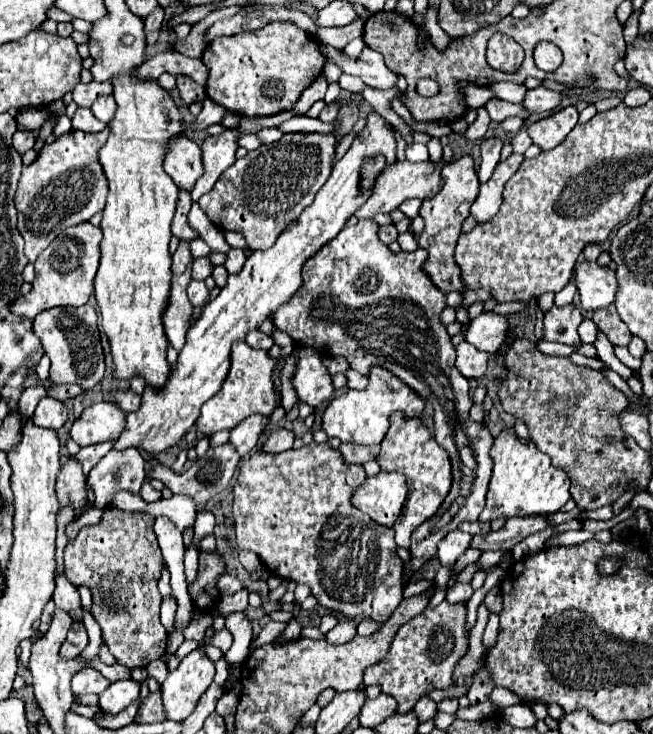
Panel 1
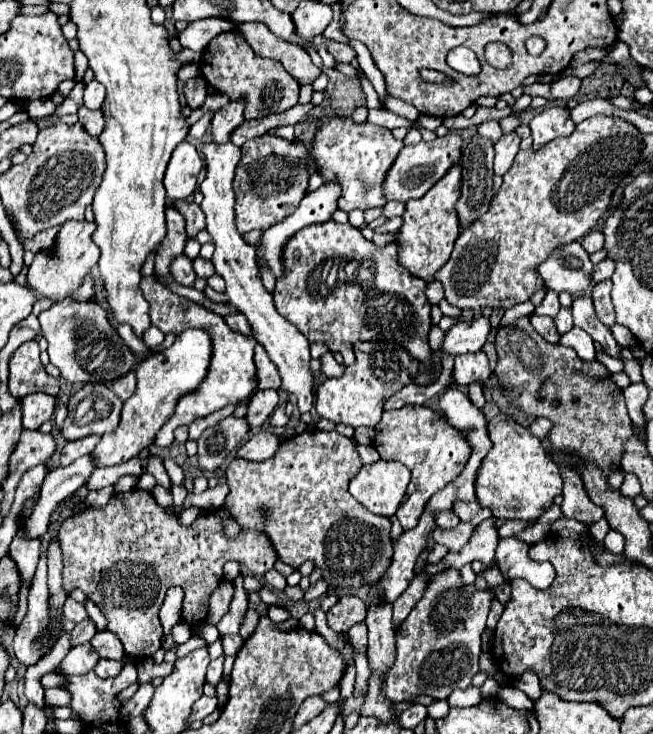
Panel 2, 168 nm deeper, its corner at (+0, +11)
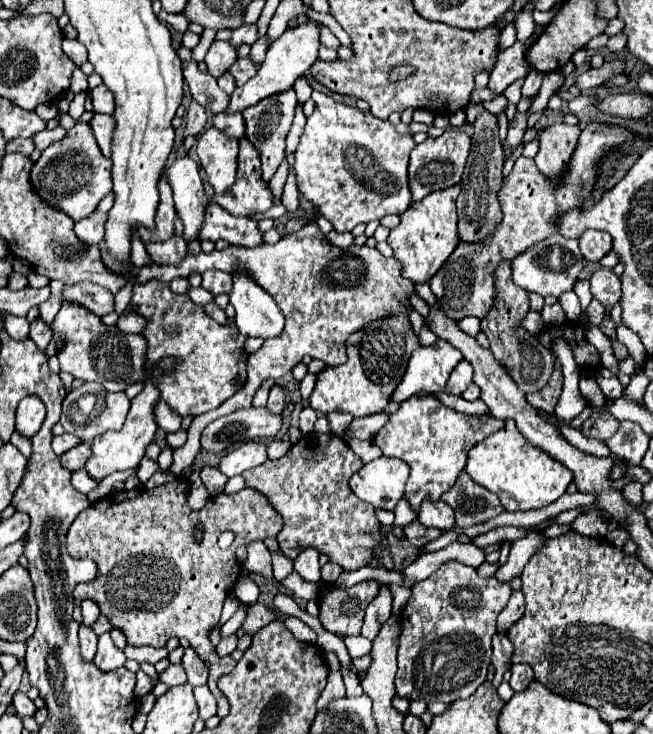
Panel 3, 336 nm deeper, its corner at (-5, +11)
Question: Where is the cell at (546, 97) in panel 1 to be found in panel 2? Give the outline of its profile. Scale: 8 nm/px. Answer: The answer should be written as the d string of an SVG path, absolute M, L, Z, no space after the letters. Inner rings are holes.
M564 76L564 78L556 78L550 82L550 94L556 100L566 100L572 98L580 88L580 78L576 76Z

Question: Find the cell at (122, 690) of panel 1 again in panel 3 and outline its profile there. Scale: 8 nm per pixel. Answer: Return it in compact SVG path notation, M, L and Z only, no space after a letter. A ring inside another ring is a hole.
M109 632L99 636L99 644L97 644L97 652L95 652L93 664L99 670L117 670L117 668L121 668L125 664L125 654L123 654L123 650L119 650L113 644Z

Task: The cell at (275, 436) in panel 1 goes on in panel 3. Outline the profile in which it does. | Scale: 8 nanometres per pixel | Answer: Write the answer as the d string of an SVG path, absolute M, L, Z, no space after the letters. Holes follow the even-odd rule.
M245 442L241 446L237 446L235 450L231 450L229 454L223 456L223 460L219 462L219 472L223 472L225 476L237 476L249 468L261 466L267 460L267 452L265 452L265 444L259 442Z

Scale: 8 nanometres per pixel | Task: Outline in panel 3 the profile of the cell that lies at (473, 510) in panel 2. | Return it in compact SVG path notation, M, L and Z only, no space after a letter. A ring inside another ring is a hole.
M461 472L455 486L451 490L447 490L441 496L441 500L453 508L455 524L461 528L485 522L483 510L487 512L487 520L489 520L491 508L499 506L499 514L505 510L499 502L499 498L493 492L475 484L475 480L471 480L471 476L467 472Z

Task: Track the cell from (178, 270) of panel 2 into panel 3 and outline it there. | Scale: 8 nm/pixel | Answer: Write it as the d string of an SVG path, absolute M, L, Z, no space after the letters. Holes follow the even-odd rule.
M171 236L165 242L149 244L145 248L147 248L147 254L151 256L151 260L157 262L157 264L175 264L187 252L187 244L181 236Z

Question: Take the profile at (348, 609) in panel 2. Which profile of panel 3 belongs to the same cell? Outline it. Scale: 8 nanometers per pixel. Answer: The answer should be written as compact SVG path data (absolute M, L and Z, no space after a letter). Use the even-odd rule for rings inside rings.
M365 580L349 590L339 590L335 586L321 588L319 602L319 620L323 628L339 638L357 636L361 632L363 614L369 602L379 594L381 582Z

